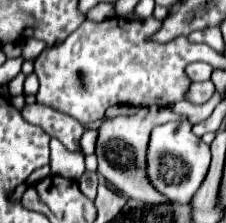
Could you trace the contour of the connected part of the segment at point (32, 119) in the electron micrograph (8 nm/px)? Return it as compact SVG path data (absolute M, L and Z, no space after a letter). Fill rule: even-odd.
M40 103L26 105L22 109L22 117L32 125L42 127L50 137L56 137L68 151L82 153L82 147L78 143L80 143L80 137L84 135L84 127L76 123L76 119L62 115L58 111L52 111L50 107L44 107Z

